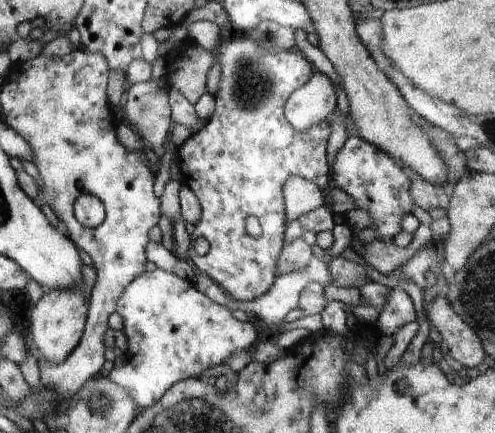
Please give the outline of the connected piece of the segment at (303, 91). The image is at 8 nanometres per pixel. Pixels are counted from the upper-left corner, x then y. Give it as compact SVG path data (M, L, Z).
M314 70L310 80L297 88L288 97L284 105L284 114L286 120L294 130L308 130L308 127L320 122L330 121L335 115L337 90L330 78L326 74Z

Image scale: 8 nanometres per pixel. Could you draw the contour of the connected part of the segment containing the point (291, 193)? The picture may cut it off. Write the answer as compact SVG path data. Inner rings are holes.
M291 179L282 188L285 200L286 224L298 220L302 214L316 210L324 204L323 195L314 183L308 180Z

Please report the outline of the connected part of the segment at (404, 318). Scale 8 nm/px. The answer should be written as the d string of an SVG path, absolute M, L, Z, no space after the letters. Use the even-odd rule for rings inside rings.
M400 284L388 294L388 302L380 310L377 322L379 333L394 335L404 324L417 320L416 318L416 310L412 300L406 293L404 284Z

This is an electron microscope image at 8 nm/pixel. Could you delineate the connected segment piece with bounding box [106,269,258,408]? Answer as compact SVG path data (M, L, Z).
M156 269L142 274L126 286L118 298L117 312L122 316L123 332L127 334L128 361L120 368L113 368L106 376L110 382L122 386L130 392L130 398L140 408L152 406L176 382L186 378L199 378L207 368L224 364L234 352L254 347L258 340L257 325L254 321L240 321L232 316L226 306L212 301L200 292L188 278L172 272Z

